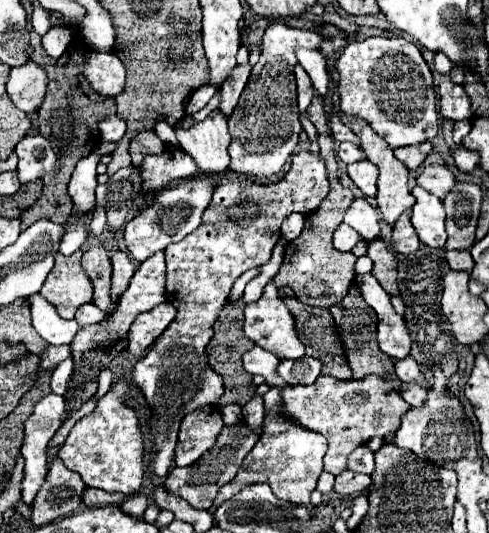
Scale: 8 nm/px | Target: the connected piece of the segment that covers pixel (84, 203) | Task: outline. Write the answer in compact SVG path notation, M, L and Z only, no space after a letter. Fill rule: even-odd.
M102 141L78 166L74 168L74 174L68 184L68 194L78 208L78 216L86 216L90 210L94 210L94 190L96 190L96 166L100 162L100 156L111 154L116 148L116 143Z

